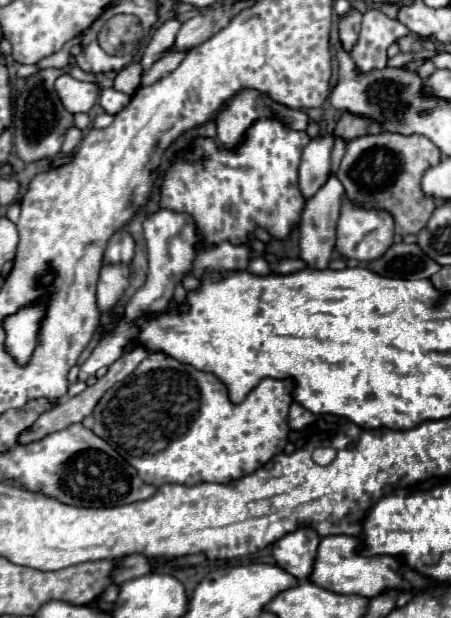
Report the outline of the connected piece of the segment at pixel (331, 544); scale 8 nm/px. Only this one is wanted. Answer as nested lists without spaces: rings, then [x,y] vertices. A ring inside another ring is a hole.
[[[324,536],[318,544],[318,552],[314,558],[314,568],[310,574],[310,582],[314,582],[320,588],[326,588],[330,592],[338,594],[358,594],[364,598],[374,598],[378,590],[390,590],[390,586],[398,586],[398,590],[422,590],[428,584],[434,584],[420,576],[418,572],[400,566],[400,562],[394,556],[364,556],[362,554],[364,544],[360,538],[354,536]]]

